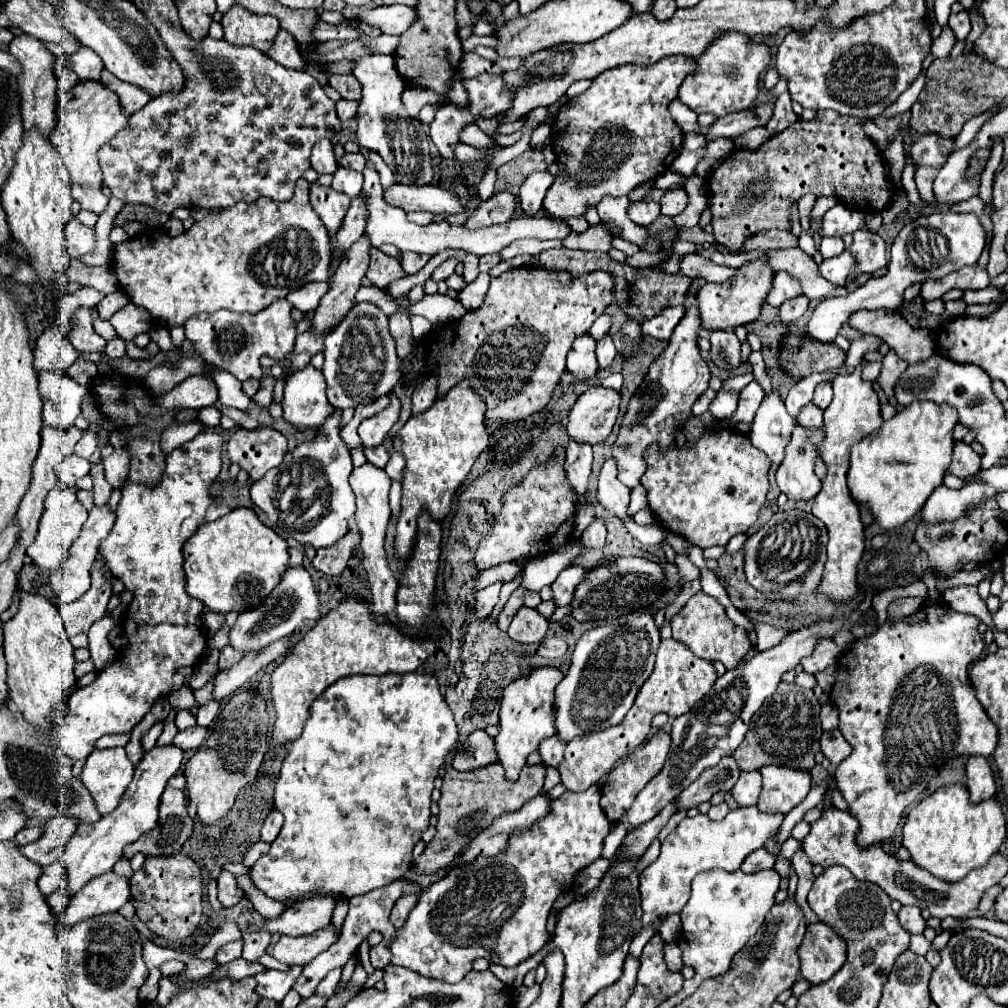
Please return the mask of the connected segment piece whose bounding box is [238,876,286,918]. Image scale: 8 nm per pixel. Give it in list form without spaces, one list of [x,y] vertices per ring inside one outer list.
[[[238,876],[238,884],[242,886],[242,890],[246,892],[248,898],[252,898],[252,904],[254,904],[254,910],[258,910],[262,916],[266,918],[278,918],[286,906],[282,906],[278,900],[272,900],[272,898],[266,898],[254,884],[248,876]]]

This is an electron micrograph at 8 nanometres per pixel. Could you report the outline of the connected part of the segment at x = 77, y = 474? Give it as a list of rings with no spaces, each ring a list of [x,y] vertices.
[[[72,454],[70,458],[64,458],[54,470],[56,470],[56,476],[58,476],[62,486],[74,488],[76,480],[90,472],[90,462],[80,458],[80,456],[76,456],[76,454]]]

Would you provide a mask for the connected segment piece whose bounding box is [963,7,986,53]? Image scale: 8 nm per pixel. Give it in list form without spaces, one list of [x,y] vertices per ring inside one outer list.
[[[974,7],[970,8],[968,13],[971,19],[972,30],[965,39],[966,46],[963,53],[968,53],[972,50],[974,42],[980,36],[980,34],[982,34],[984,28],[986,27],[984,24],[984,19],[978,14],[978,12],[976,12]]]

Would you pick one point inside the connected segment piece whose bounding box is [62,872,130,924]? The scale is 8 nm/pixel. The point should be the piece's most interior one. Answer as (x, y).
(105, 894)

